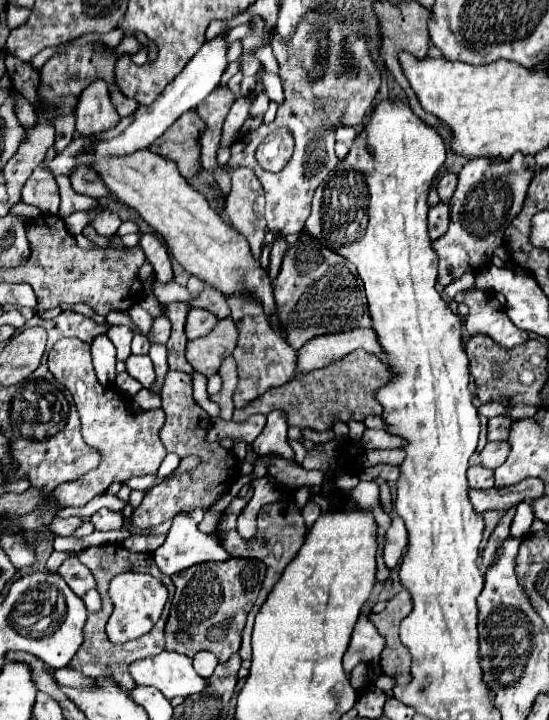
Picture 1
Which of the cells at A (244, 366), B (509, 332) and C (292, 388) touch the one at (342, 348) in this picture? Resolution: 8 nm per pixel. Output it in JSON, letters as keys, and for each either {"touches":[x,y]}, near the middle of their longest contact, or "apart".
{"A":{"touches":[296,361]},"B":"apart","C":{"touches":[340,359]}}

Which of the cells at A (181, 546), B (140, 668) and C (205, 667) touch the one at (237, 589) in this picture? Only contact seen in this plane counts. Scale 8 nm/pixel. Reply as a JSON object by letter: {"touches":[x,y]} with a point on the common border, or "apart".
{"A":{"touches":[200,563]},"B":{"touches":[178,652]},"C":{"touches":[209,651]}}

